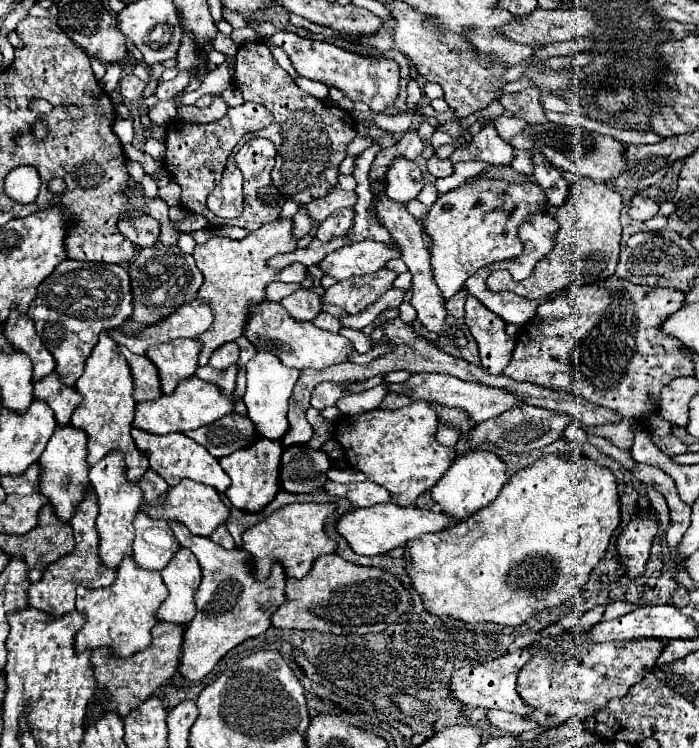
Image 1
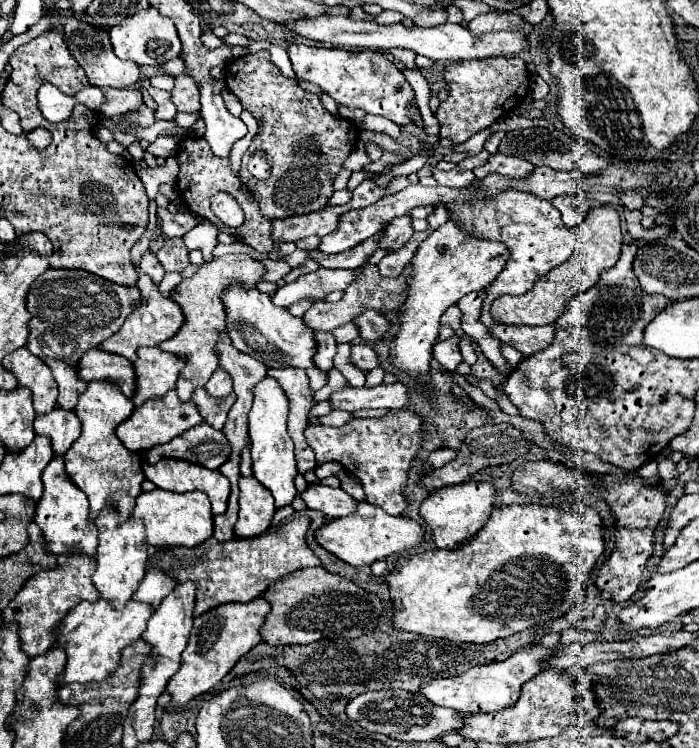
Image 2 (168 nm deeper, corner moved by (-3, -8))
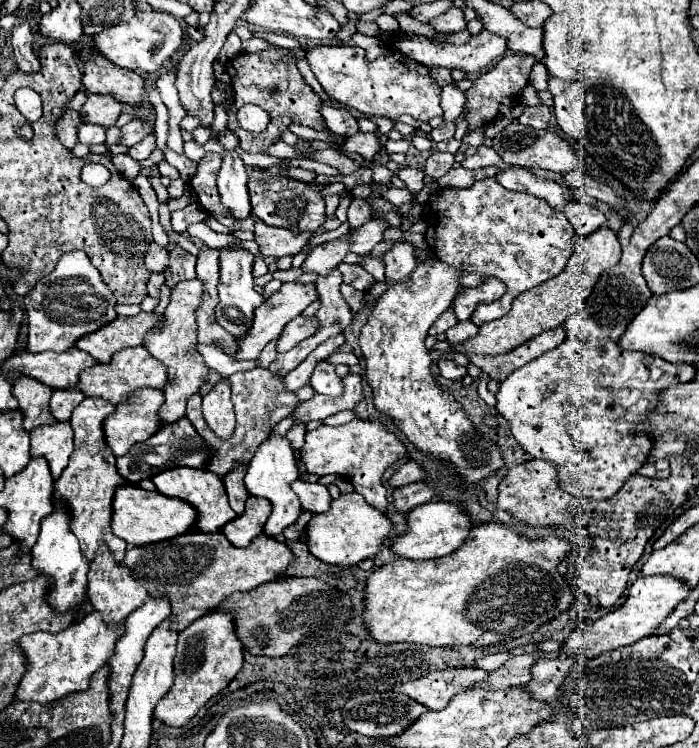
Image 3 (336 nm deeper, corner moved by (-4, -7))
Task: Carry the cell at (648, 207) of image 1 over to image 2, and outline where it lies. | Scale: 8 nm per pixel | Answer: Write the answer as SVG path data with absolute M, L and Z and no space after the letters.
M629 190L621 196L621 202L625 204L625 208L629 210L641 210L643 208L643 198L635 192L635 190Z

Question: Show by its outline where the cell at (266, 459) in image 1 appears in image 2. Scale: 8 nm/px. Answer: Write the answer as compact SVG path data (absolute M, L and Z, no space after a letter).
M253 476L239 480L239 520L233 526L237 538L253 538L263 534L275 514L275 504L271 492L263 488Z

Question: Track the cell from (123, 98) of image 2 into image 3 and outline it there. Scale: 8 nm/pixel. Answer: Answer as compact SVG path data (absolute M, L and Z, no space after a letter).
M88 95L88 101L82 107L82 121L98 123L104 127L114 127L122 107L124 105L116 103L110 95Z

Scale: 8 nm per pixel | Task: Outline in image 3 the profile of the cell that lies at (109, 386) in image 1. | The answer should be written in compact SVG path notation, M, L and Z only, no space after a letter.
M86 397L74 411L72 411L72 429L74 429L74 453L70 455L68 467L62 471L60 479L54 483L54 495L62 497L70 511L72 511L72 533L80 541L80 549L84 551L86 559L92 561L92 555L96 553L100 543L106 543L110 551L114 553L116 561L124 559L126 543L124 539L116 537L112 531L112 499L120 485L126 485L128 481L120 477L116 471L116 455L108 447L104 439L104 419L114 411L116 405L108 403L100 397Z

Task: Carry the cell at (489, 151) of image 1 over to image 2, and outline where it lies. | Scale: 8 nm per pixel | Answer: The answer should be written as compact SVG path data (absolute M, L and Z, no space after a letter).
M493 154L491 160L473 170L477 178L485 178L489 174L499 174L499 176L507 176L507 178L515 178L515 180L523 180L527 176L531 176L533 166L527 160L519 160L515 156L503 156L503 154Z

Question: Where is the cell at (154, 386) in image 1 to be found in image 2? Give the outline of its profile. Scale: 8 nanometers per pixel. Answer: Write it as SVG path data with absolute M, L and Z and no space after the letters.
M97 348L83 352L83 356L77 360L77 376L87 384L91 380L109 380L117 384L127 398L131 398L135 392L133 364L129 360L123 360L123 356Z

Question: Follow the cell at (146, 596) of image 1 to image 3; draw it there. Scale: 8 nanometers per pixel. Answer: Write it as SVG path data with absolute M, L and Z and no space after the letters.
M94 611L60 633L40 631L24 635L20 639L20 647L26 653L30 667L18 685L16 699L50 703L64 697L66 693L88 689L92 675L112 657L112 651L122 633L124 633L124 623L120 623L120 627L108 627L108 623L102 621L100 611Z

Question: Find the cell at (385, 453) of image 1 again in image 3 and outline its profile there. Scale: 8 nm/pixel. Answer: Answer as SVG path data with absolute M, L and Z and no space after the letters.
M354 419L346 425L328 427L320 425L312 431L306 431L306 443L302 447L302 459L306 463L308 473L328 475L338 473L352 481L354 489L376 509L386 511L388 507L388 489L382 481L382 475L388 467L406 457L406 445L388 431L386 425L378 421L362 421Z

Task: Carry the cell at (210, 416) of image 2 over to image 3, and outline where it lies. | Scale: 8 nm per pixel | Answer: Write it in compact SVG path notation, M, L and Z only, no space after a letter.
M256 368L252 371L244 371L244 373L234 373L230 377L230 383L232 383L232 401L234 401L234 411L236 411L236 431L232 433L232 439L216 439L216 435L208 431L204 417L202 417L202 407L200 407L202 397L198 393L188 399L188 409L186 409L186 417L192 421L196 431L204 435L210 447L216 449L216 457L210 461L208 471L214 471L218 477L224 477L236 461L248 463L256 447L268 437L270 429L278 424L280 419L284 419L288 413L292 413L296 405L300 403L296 393L284 387L284 377L272 373L270 369Z

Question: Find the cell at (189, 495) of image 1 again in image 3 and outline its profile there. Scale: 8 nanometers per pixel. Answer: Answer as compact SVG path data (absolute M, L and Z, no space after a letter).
M126 485L116 489L112 531L118 537L122 537L128 545L136 547L184 535L196 525L196 519L198 519L196 509L182 499L172 499L160 491L146 491L138 485Z

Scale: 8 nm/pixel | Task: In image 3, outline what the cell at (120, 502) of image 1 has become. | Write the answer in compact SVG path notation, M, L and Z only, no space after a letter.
M100 545L100 547L102 551L96 551L96 557L88 571L88 597L90 597L90 603L96 607L96 611L104 613L104 621L114 627L144 603L148 591L144 591L144 585L132 577L132 571L128 571L128 567L112 559L108 545Z

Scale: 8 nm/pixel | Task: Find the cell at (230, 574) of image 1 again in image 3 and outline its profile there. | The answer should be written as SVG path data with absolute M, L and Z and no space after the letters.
M212 611L196 619L190 627L180 631L178 653L174 659L174 685L158 701L154 717L170 727L182 727L192 719L198 709L216 693L220 693L240 671L244 659L244 647L236 639L236 623L232 623L232 613Z

